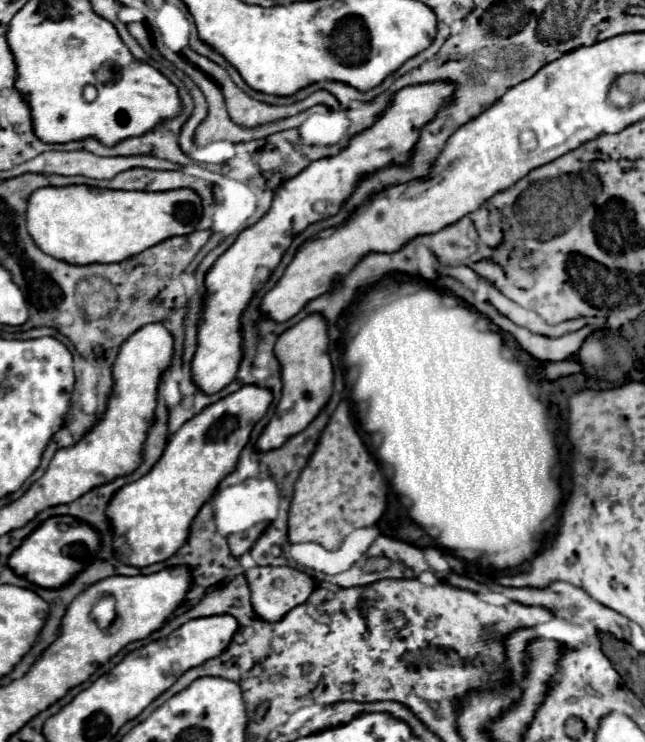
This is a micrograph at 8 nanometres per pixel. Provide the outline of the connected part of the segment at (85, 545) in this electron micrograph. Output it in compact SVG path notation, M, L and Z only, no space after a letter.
M52 516L44 520L8 558L8 566L28 582L42 588L60 588L84 570L98 552L98 534L72 516Z

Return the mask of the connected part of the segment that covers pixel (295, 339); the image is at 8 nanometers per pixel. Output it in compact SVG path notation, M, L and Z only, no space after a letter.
M310 314L296 326L288 328L274 344L274 354L280 362L280 378L282 378L282 398L276 406L276 412L270 424L264 428L256 442L256 450L268 452L280 448L288 438L300 434L322 410L322 406L332 396L332 364L326 356L328 350L328 334L326 322L320 314Z

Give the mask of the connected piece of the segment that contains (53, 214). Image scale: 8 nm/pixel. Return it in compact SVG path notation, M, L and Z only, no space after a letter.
M46 186L28 198L28 234L48 256L68 264L122 262L170 236L196 230L202 216L200 196L190 188L166 192L106 190L92 186Z

